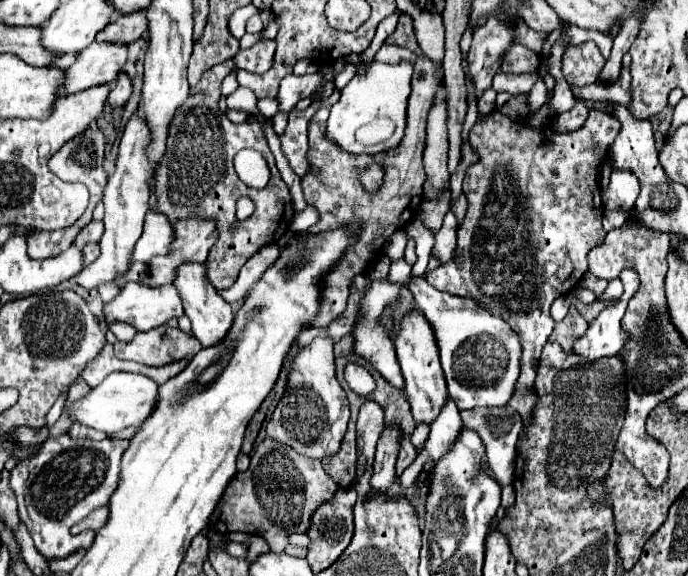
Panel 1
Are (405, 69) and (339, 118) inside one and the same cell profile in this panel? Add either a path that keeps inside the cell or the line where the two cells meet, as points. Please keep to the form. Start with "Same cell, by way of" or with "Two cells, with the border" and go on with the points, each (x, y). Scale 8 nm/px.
Same cell, by way of (372, 101)

